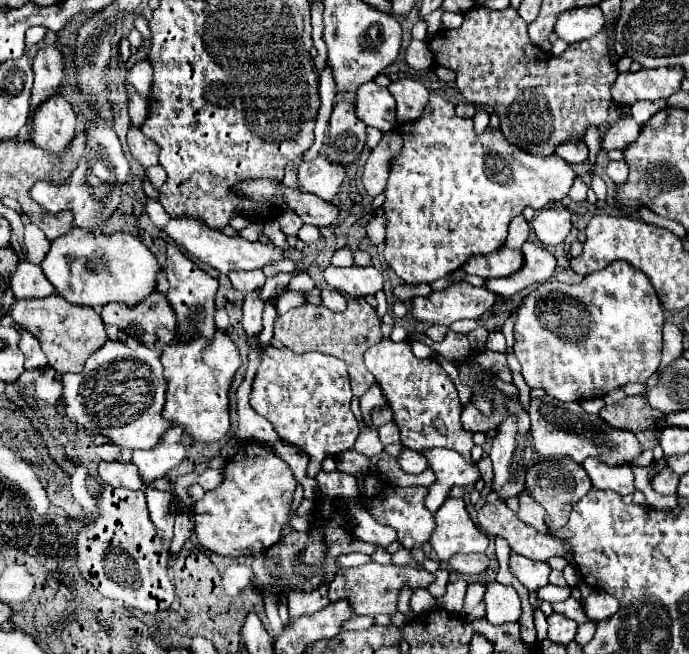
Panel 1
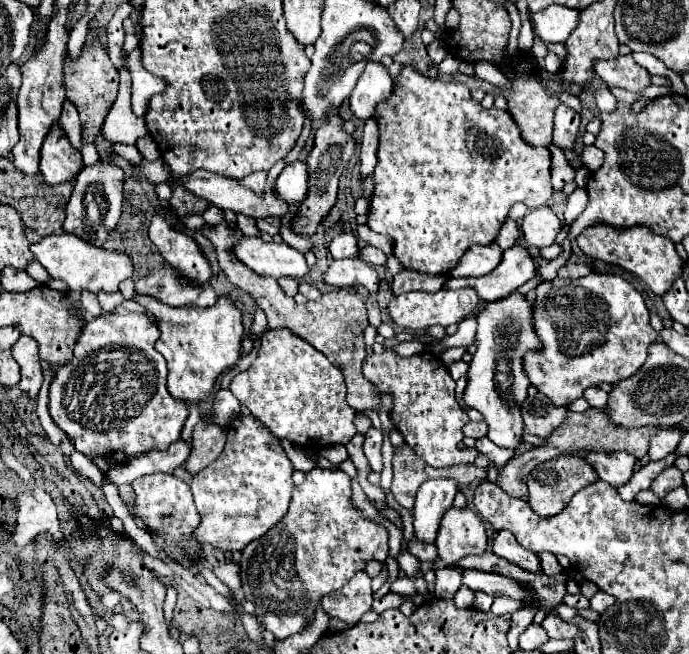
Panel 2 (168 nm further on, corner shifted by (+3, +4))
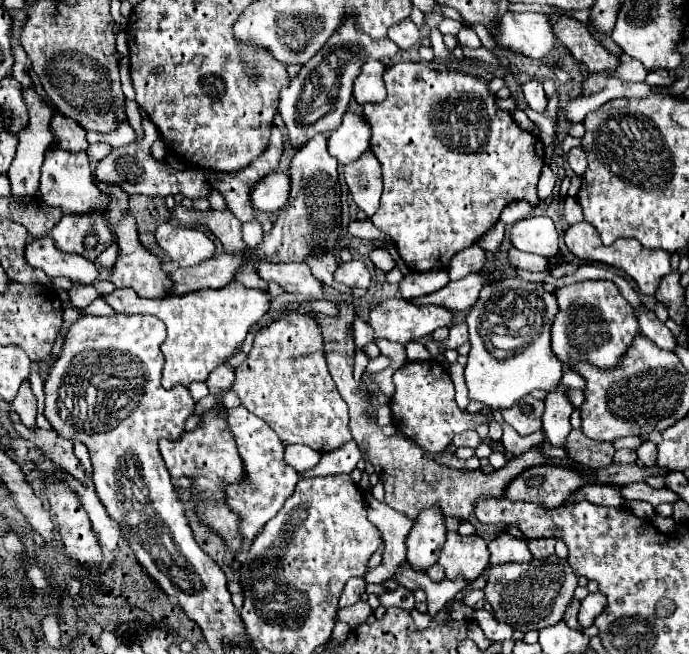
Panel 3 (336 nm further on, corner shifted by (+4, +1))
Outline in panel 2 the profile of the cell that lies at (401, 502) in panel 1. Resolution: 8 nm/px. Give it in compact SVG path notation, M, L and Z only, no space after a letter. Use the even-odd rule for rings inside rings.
M417 538L411 540L411 544L409 544L407 550L409 550L417 560L421 560L421 562L435 562L435 560L439 560L439 554L437 554L435 544L421 544Z

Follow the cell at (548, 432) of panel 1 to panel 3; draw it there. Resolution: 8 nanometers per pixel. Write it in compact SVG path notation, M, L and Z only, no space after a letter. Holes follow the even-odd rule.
M526 395L526 399L520 399L514 407L502 411L504 421L510 423L522 437L542 431L542 415L544 401L534 399L532 395Z

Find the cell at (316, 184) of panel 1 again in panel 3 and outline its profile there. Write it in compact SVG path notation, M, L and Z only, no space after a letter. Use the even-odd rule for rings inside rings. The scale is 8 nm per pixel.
M270 173L266 179L258 181L252 191L252 203L258 211L278 213L290 195L290 175L288 173Z

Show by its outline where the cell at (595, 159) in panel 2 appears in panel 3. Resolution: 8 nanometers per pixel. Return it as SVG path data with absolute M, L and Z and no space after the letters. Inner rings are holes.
M574 147L568 151L568 163L576 175L582 175L586 171L588 161L586 161L586 153L582 151L582 147Z

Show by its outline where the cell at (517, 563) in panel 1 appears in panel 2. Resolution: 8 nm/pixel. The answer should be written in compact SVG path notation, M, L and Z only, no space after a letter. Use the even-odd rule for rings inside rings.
M499 530L495 540L493 540L493 554L521 566L523 570L527 572L533 572L533 574L541 574L541 566L539 566L539 560L537 560L537 554L535 552L527 552L527 548L523 548L511 532L507 530Z

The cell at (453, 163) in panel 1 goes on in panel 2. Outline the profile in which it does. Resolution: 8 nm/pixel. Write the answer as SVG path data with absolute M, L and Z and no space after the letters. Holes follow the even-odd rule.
M413 64L401 66L401 72L393 84L391 96L387 100L379 102L379 108L375 108L373 120L377 122L377 128L379 128L379 152L377 152L379 162L377 162L375 176L373 176L375 178L375 192L371 196L371 210L367 216L367 226L379 234L389 234L393 238L393 256L407 270L417 270L417 272L425 272L425 274L449 274L469 246L491 244L497 238L499 228L501 228L503 220L507 218L509 208L515 202L523 202L527 208L533 210L533 208L541 208L541 204L545 204L553 194L553 188L551 188L551 152L547 148L529 146L519 136L519 126L515 124L515 120L511 120L511 114L507 110L497 110L497 108L485 110L477 100L473 100L469 88L465 88L461 84L429 80Z

